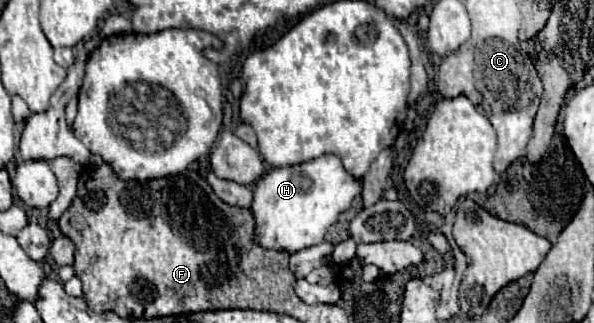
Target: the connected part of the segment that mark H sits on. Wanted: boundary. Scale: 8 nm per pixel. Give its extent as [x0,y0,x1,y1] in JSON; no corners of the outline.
[252,154,360,252]

